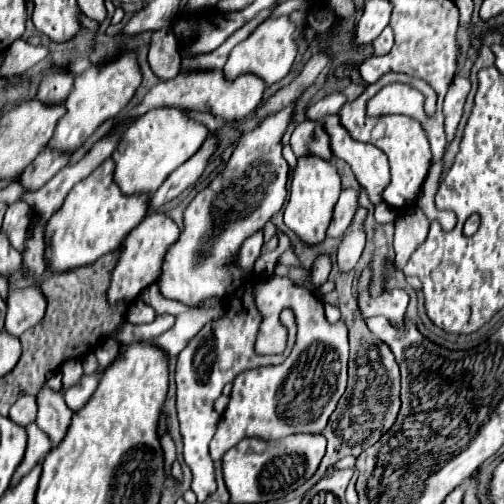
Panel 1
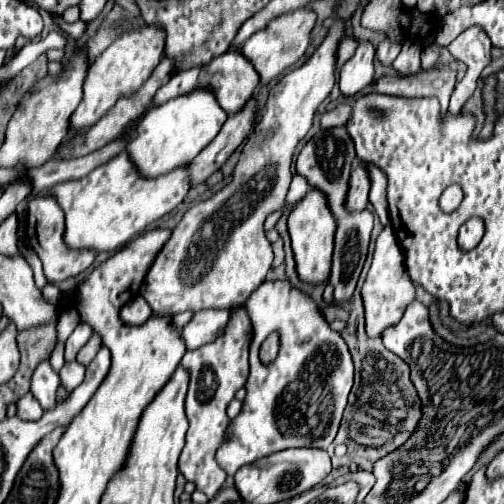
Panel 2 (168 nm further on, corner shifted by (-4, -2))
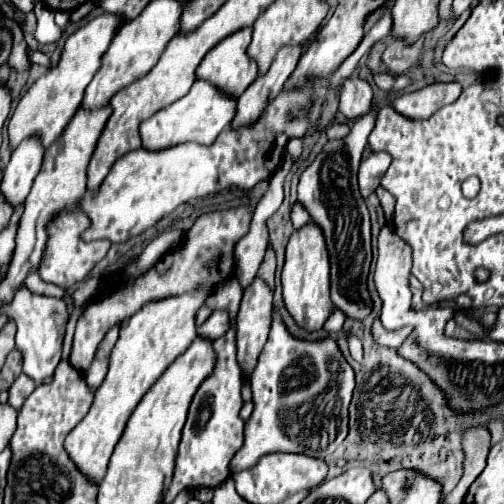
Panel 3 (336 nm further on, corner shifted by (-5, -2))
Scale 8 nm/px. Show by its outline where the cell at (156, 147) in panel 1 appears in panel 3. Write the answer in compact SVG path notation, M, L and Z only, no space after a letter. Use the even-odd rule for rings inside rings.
M197 79L185 97L157 111L153 117L141 123L143 147L149 151L159 151L185 141L211 145L217 139L217 135L231 125L235 113L237 113L237 101L231 101L231 97L223 97L223 93L219 93L219 89L215 89L215 85L211 85L209 81Z

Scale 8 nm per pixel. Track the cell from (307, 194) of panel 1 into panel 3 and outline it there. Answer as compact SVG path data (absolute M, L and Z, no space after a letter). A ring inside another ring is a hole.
M307 223L303 229L291 235L291 241L285 251L285 265L281 271L281 287L283 305L297 325L305 331L323 329L325 321L329 319L335 307L329 299L329 255L325 249L323 233L317 225Z

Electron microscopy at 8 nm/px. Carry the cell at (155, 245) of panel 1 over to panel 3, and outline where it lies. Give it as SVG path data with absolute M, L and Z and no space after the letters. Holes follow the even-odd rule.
M195 289L195 293L185 293L179 297L165 297L143 305L119 331L119 339L111 351L109 373L101 387L95 391L93 405L79 425L65 437L65 449L75 461L81 473L85 473L95 483L101 483L109 457L121 439L129 415L141 401L141 397L151 389L151 385L161 377L161 373L193 343L197 337L195 315L199 307L209 297L207 289Z

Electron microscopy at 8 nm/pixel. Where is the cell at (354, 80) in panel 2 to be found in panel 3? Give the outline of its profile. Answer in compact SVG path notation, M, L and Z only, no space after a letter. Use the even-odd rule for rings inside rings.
M357 75L345 79L341 87L339 111L345 115L349 123L363 117L371 109L371 101L373 101L373 87L367 81L359 79Z

